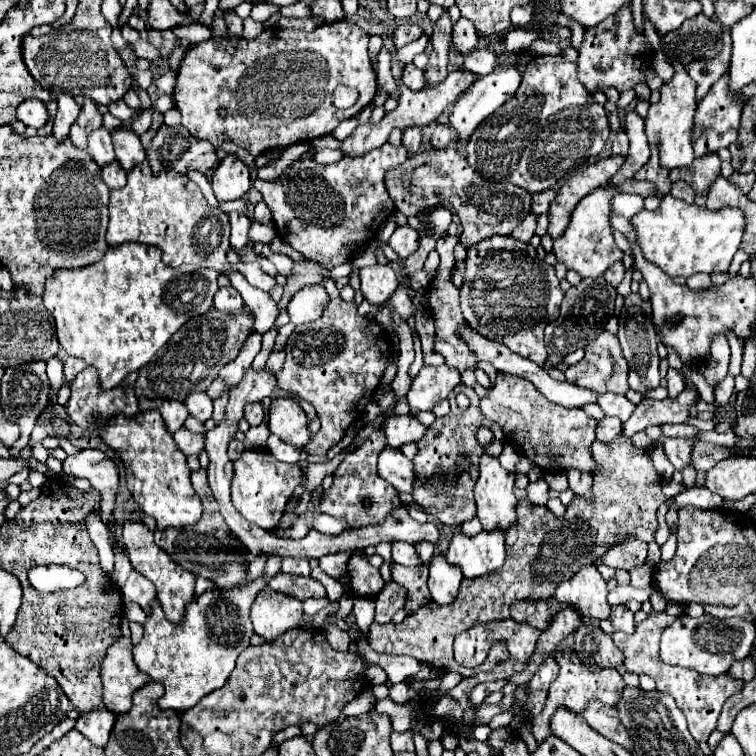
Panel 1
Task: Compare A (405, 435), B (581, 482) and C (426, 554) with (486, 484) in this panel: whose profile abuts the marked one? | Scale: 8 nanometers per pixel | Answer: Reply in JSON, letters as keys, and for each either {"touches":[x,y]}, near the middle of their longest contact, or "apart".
{"A":"apart","B":"apart","C":"apart"}

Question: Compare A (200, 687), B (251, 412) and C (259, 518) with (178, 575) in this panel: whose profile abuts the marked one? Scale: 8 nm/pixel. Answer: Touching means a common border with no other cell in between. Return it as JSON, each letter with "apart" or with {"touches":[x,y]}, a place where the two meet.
{"A":{"touches":[169,619]},"B":"apart","C":"apart"}

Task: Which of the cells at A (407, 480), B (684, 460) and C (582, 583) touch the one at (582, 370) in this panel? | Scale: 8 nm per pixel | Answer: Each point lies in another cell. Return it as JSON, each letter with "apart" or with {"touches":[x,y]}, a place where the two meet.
{"A":"apart","B":"apart","C":"apart"}

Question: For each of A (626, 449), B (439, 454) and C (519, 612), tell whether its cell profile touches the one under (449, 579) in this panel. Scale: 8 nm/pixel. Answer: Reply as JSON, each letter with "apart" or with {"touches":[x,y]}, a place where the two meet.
{"A":{"touches":[452,600]},"B":"apart","C":"apart"}

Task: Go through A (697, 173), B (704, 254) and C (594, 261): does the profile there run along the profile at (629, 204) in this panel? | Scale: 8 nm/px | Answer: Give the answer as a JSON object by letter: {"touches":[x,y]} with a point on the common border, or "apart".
{"A":"apart","B":{"touches":[633,217]},"C":{"touches":[610,202]}}

